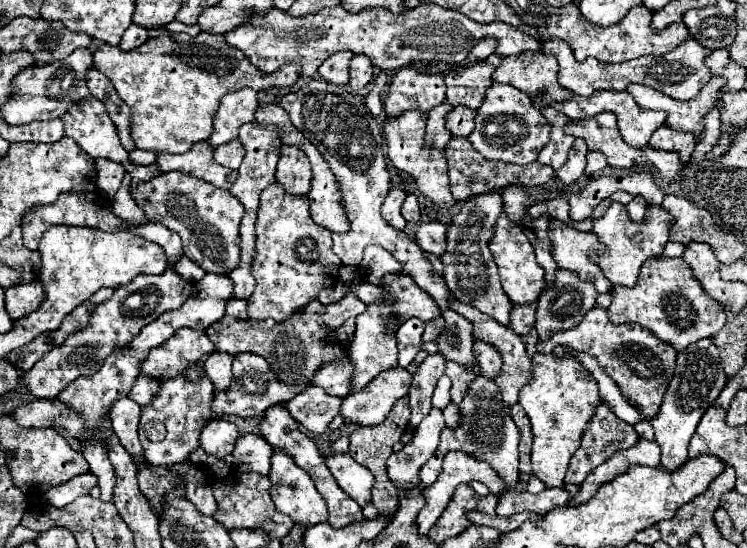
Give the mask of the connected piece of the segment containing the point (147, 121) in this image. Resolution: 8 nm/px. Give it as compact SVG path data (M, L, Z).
M163 34L149 38L137 50L121 52L115 46L101 44L97 48L95 68L101 70L115 86L121 100L131 110L129 134L137 148L153 152L183 154L195 142L207 140L213 132L213 112L223 94L239 88L291 86L299 78L299 66L287 64L273 74L261 74L241 50L229 46L223 34Z

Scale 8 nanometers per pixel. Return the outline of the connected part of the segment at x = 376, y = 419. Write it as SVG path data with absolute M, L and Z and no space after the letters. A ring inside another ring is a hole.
M395 366L377 374L365 388L349 394L341 404L341 416L355 426L377 426L385 422L393 404L407 396L411 374Z

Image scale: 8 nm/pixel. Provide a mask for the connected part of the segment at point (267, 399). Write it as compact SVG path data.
M241 352L235 356L233 362L233 382L227 392L215 392L213 398L213 418L219 414L235 414L235 416L261 416L269 406L289 402L293 396L297 396L301 390L297 384L285 384L281 382L271 366L261 358L259 354Z

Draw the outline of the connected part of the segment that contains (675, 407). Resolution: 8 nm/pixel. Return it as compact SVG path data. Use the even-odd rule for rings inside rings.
M711 338L697 340L687 350L681 350L677 354L675 376L671 378L671 382L667 386L659 412L649 420L655 430L655 440L661 446L661 466L663 468L675 470L687 460L689 440L691 440L701 416L721 394L725 384L727 384L727 378L723 372L721 356Z

